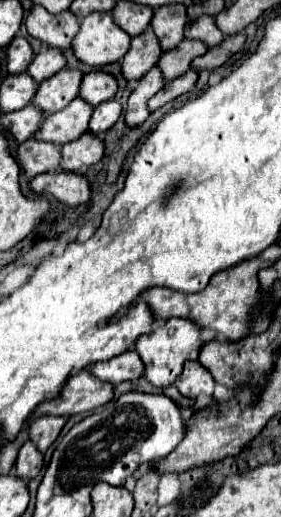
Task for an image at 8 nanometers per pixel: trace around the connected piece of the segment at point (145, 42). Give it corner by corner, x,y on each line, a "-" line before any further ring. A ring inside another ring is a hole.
147,28
143,34
131,38
131,46
121,60
121,74
125,80
139,80
157,64
159,56
159,42
155,40
151,28

